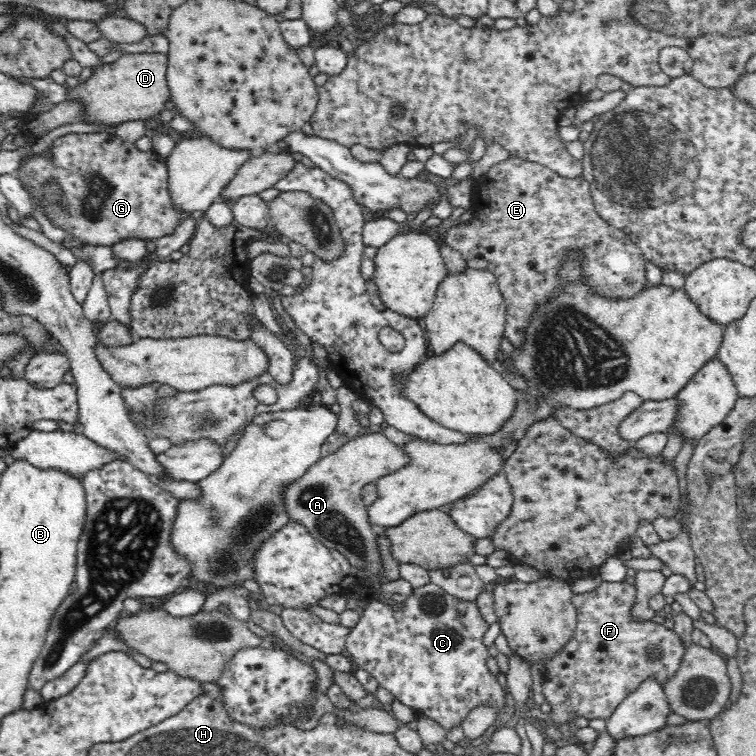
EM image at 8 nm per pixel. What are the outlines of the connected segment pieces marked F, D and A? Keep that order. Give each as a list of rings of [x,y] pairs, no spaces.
[[[604,581],[591,592],[573,595],[577,618],[574,636],[557,654],[548,656],[543,662],[545,674],[542,693],[551,708],[549,718],[556,726],[574,723],[578,717],[586,718],[588,722],[594,718],[607,720],[616,707],[629,694],[632,694],[642,682],[654,679],[663,688],[676,674],[686,653],[684,643],[680,641],[676,631],[668,630],[662,624],[650,622],[650,619],[637,620],[633,616],[635,602],[635,585],[626,581]]]
[[[123,53],[116,62],[104,63],[101,69],[96,69],[85,84],[79,85],[70,93],[69,98],[80,98],[85,102],[89,122],[113,126],[126,121],[146,121],[159,116],[166,109],[166,103],[171,101],[166,78],[167,64],[167,54]]]
[[[366,434],[360,438],[349,440],[334,454],[326,456],[315,462],[304,474],[301,479],[287,486],[285,490],[286,513],[291,521],[303,524],[312,536],[328,548],[339,550],[349,558],[350,564],[363,566],[369,572],[376,574],[380,570],[380,549],[376,547],[377,530],[368,523],[367,512],[363,507],[361,490],[367,484],[376,484],[379,478],[392,474],[394,471],[403,469],[411,463],[408,453],[394,442],[391,442],[384,434]]]

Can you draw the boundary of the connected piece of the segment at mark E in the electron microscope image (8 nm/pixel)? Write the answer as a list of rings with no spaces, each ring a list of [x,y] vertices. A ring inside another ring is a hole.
[[[508,157],[473,184],[471,196],[471,211],[445,233],[443,240],[462,254],[468,269],[490,271],[496,277],[507,306],[504,336],[516,349],[525,343],[527,328],[538,308],[565,293],[565,280],[559,276],[559,270],[568,259],[574,259],[580,265],[578,283],[588,285],[590,291],[606,299],[631,299],[650,286],[646,279],[647,262],[638,245],[596,212],[591,186],[583,176],[566,179],[542,163]]]

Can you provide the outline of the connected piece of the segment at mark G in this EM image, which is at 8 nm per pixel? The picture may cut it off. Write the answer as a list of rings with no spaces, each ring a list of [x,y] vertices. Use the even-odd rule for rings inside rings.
[[[71,133],[58,137],[43,154],[23,157],[14,175],[30,193],[33,207],[82,245],[112,246],[126,238],[155,240],[172,234],[183,219],[193,216],[176,213],[174,207],[170,206],[169,175],[163,158],[153,150],[140,150],[135,143],[123,141],[111,133]],[[54,183],[60,187],[62,202],[51,202],[45,196],[45,188]]]

